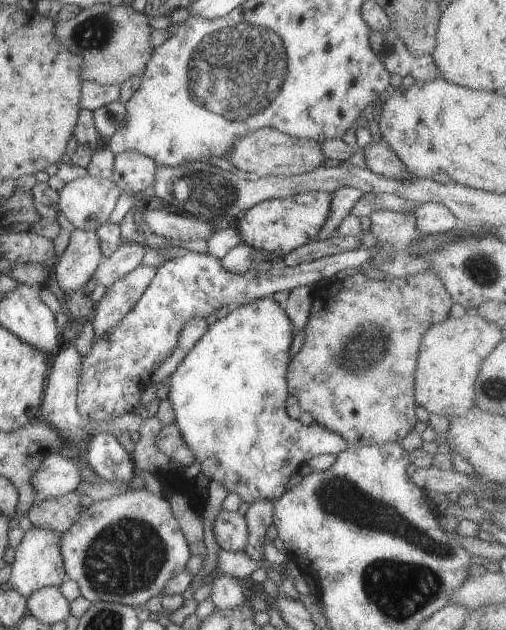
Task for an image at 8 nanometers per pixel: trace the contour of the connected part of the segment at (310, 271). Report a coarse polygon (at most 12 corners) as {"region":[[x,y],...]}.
{"region":[[365,246],[226,271],[185,251],[82,357],[80,415],[132,411],[188,319],[374,264]]}

